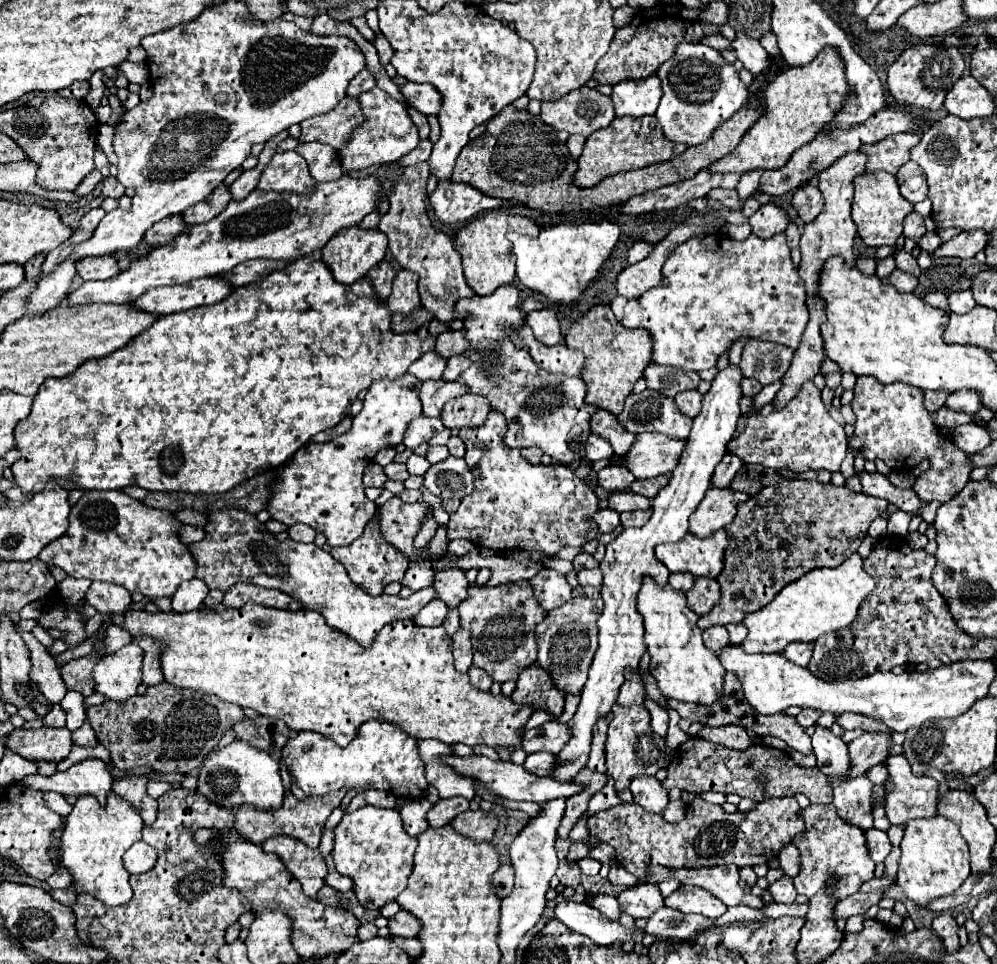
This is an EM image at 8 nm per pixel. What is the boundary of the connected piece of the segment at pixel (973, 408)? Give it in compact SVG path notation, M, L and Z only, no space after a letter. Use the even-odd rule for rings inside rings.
M955 392L947 398L945 406L949 410L955 410L955 412L967 412L967 414L973 414L981 408L981 400L975 392Z

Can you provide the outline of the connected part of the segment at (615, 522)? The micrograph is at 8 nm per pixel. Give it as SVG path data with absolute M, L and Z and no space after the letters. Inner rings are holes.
M611 508L599 510L599 512L593 516L593 520L599 524L599 530L605 532L605 534L613 532L613 530L619 526L619 514L617 514L615 510L611 510Z

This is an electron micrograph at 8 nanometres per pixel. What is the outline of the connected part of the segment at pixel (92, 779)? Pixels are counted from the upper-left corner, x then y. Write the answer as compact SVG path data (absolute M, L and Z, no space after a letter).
M83 760L75 766L71 766L65 772L55 772L53 776L41 776L41 774L29 774L21 780L23 786L35 788L39 792L53 790L63 796L95 796L99 804L107 804L107 798L111 794L113 776L107 770L107 764L103 760Z

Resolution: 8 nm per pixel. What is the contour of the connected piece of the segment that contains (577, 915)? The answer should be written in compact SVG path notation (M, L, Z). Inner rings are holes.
M559 902L555 906L555 918L567 924L567 928L571 928L573 932L591 936L595 944L611 946L615 942L625 942L633 938L631 930L623 928L619 922L607 920L601 912L597 912L585 902Z

